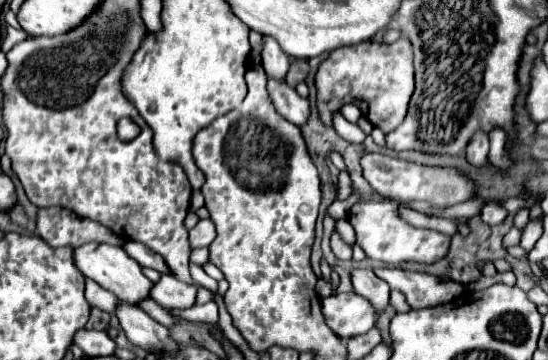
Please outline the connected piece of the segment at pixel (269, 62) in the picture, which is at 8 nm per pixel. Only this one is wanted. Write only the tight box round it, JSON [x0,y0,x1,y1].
[262,36,290,78]

